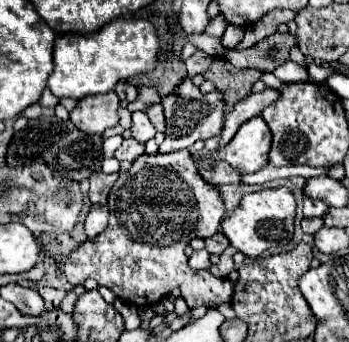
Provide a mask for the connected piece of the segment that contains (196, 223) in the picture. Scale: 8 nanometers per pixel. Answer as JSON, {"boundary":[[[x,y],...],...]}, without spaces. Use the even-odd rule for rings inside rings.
{"boundary":[[[189,149],[141,155],[123,167],[111,187],[107,207],[109,227],[99,237],[81,243],[63,267],[71,285],[79,285],[91,277],[135,307],[159,303],[173,289],[181,291],[189,309],[201,305],[217,307],[231,301],[233,281],[219,279],[209,271],[197,273],[187,265],[185,247],[189,241],[215,235],[225,217],[219,189],[201,179]]]}

